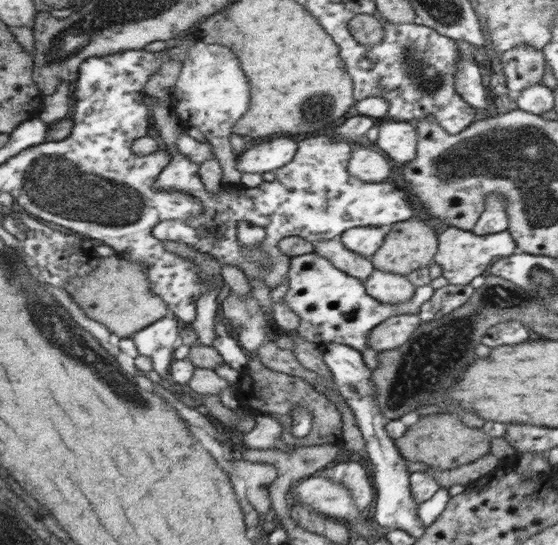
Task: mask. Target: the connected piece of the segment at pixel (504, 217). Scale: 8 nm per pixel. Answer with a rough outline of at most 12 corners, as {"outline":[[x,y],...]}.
{"outline":[[502,194],[485,197],[485,209],[470,230],[476,235],[508,229]]}

